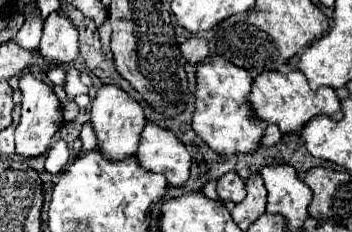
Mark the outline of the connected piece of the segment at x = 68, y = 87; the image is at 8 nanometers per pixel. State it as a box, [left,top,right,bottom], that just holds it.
[64,66,88,100]

